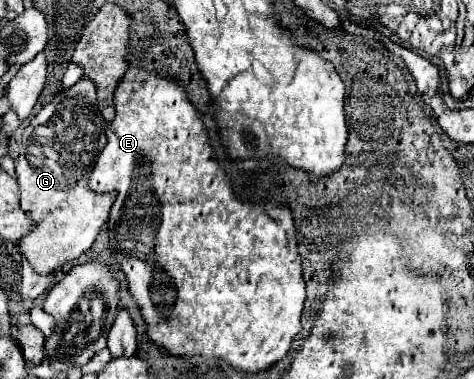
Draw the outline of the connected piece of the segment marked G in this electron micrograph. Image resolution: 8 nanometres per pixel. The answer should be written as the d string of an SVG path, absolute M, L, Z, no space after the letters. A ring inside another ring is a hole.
M80 79L68 91L58 91L54 99L42 107L42 111L30 121L22 135L22 143L18 147L16 159L16 179L20 187L20 209L24 209L30 219L36 223L36 229L28 231L18 243L18 251L30 261L32 269L40 275L54 275L64 269L68 261L78 259L84 251L88 251L98 235L98 231L106 225L110 207L114 197L110 193L92 193L88 189L88 173L92 173L92 165L100 151L106 145L106 125L96 113L96 87L88 79Z

